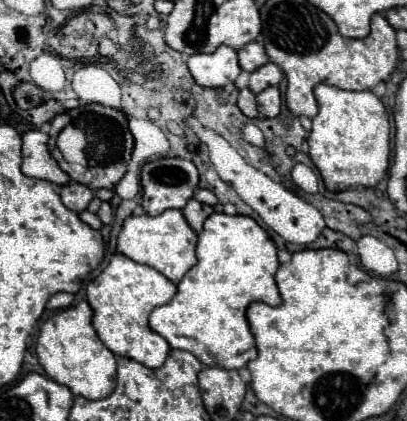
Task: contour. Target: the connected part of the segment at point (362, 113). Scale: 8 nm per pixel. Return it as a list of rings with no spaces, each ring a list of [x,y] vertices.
[[[325,83],[315,89],[319,113],[307,137],[309,157],[329,191],[345,191],[351,187],[375,187],[390,166],[391,137],[389,117],[381,99],[373,91],[345,91]]]

